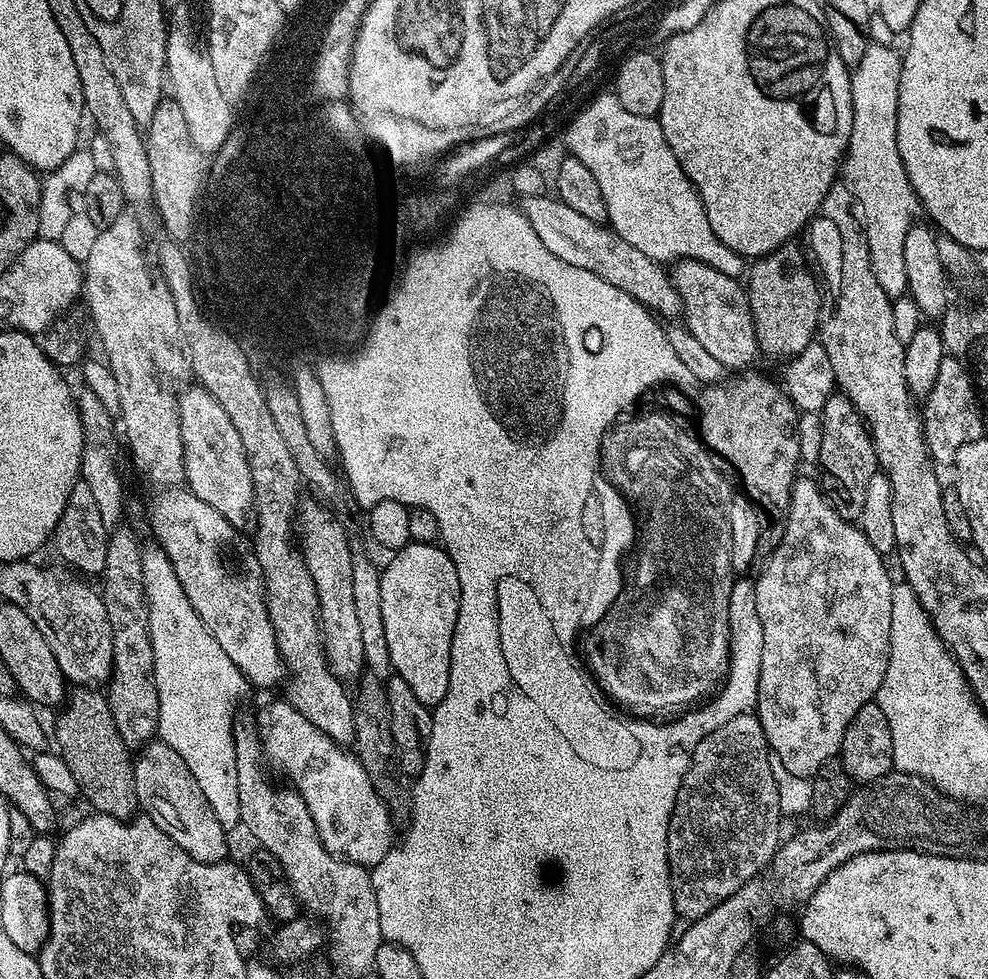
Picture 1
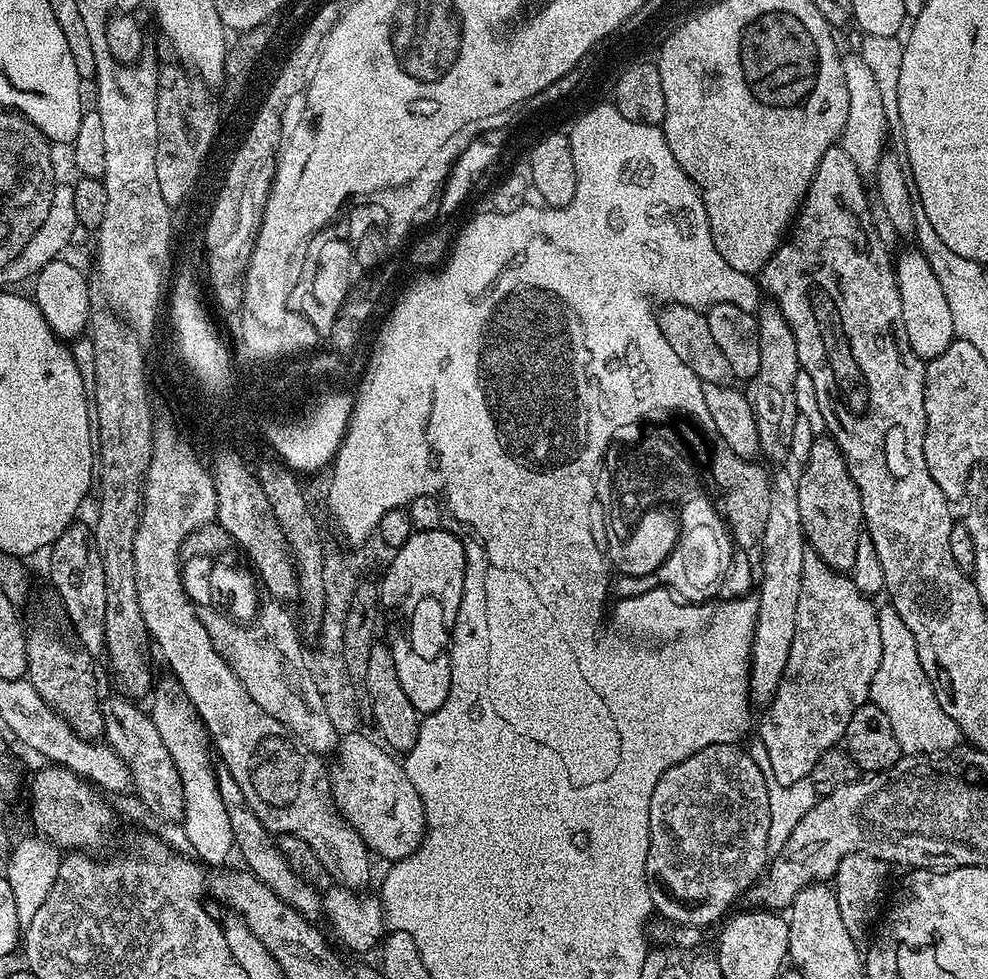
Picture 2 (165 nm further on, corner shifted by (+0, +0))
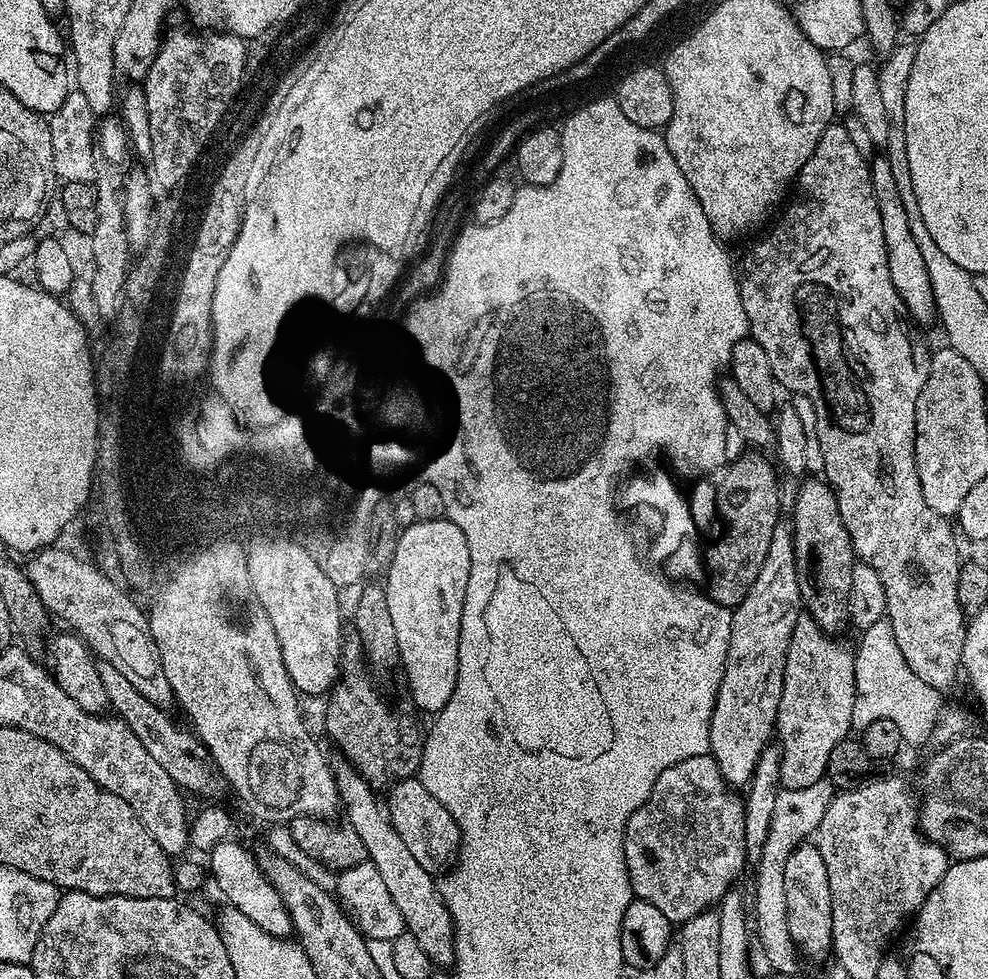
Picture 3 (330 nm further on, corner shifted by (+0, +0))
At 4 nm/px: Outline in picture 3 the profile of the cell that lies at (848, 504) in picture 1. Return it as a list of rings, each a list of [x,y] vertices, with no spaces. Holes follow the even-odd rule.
[[[808,478],[796,492],[796,502],[791,529],[794,531],[794,554],[798,570],[798,590],[806,605],[807,615],[818,622],[827,636],[839,637],[840,632],[850,628],[850,582],[854,566],[858,563],[856,551],[852,549],[850,534],[842,514],[838,514],[838,498],[828,481],[823,478]]]

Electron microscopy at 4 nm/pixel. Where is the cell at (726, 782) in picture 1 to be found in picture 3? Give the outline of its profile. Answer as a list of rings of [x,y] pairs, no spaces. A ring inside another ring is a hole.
[[[711,754],[674,762],[654,782],[650,798],[632,809],[624,831],[624,853],[635,899],[658,906],[673,925],[685,924],[690,918],[719,905],[720,900],[737,882],[748,860],[744,841],[744,801],[722,778],[722,770]]]

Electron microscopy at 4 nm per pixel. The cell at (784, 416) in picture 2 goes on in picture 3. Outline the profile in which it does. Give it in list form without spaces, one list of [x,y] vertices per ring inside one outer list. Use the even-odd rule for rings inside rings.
[[[745,454],[731,461],[723,469],[720,485],[716,488],[716,508],[728,517],[724,520],[724,533],[713,546],[712,554],[707,555],[706,564],[712,570],[712,600],[729,610],[740,605],[742,598],[750,594],[750,586],[754,586],[762,571],[762,562],[770,551],[770,538],[774,538],[774,530],[782,520],[776,472],[760,456],[763,455]]]

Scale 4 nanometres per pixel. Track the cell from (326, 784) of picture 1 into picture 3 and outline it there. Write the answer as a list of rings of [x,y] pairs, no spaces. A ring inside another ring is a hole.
[[[419,778],[396,781],[387,789],[386,803],[388,811],[392,813],[394,830],[398,830],[402,842],[406,842],[410,854],[414,854],[422,870],[433,874],[443,873],[459,853],[462,843],[460,827],[458,822],[454,822],[450,810],[446,810],[446,806],[442,806],[442,802],[438,802],[438,798],[434,798],[434,794],[422,786]]]

